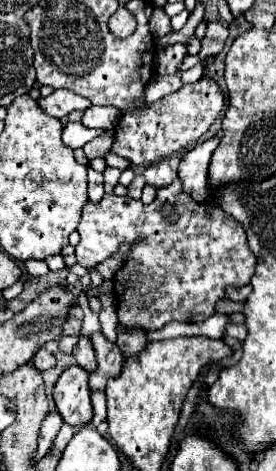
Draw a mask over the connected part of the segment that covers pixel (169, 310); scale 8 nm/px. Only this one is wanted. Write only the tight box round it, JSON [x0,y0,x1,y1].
[75,179,255,331]

